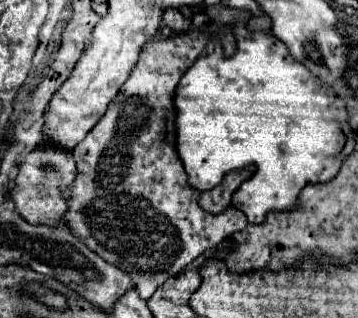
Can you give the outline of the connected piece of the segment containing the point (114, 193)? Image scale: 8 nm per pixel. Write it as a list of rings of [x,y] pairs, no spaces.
[[[202,29],[202,33],[182,33],[180,37],[175,35],[155,39],[144,45],[138,65],[118,93],[122,99],[116,97],[108,105],[104,117],[72,151],[78,167],[78,177],[72,185],[72,197],[68,203],[70,209],[66,213],[70,231],[104,261],[126,271],[142,299],[150,299],[164,281],[176,277],[198,255],[248,225],[244,213],[234,207],[226,207],[220,215],[212,215],[200,207],[200,191],[190,187],[188,175],[176,151],[174,91],[184,71],[200,57],[210,39],[210,31]]]

